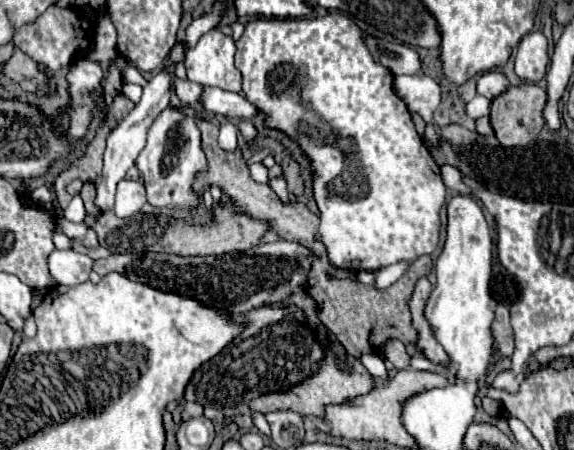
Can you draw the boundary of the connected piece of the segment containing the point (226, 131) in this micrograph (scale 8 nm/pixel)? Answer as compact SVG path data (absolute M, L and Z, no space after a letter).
M225 122L221 126L221 134L219 134L219 146L223 150L233 152L237 148L237 128L231 122Z

